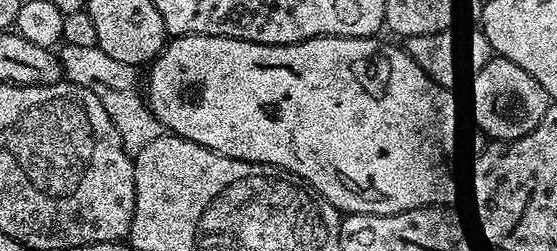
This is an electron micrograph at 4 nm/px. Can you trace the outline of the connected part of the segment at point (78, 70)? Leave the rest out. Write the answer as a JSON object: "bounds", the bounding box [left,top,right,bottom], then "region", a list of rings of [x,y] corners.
{"bounds":[57,43,164,153],"region":[[[64,43],[58,49],[57,55],[59,65],[63,68],[63,76],[70,83],[97,94],[97,102],[105,106],[105,114],[109,114],[127,153],[139,152],[149,142],[153,142],[153,138],[164,135],[163,123],[151,113],[150,105],[141,91],[141,76],[135,73],[138,72],[136,65],[109,58],[109,54],[105,54],[105,50],[96,45],[73,46]]]}

